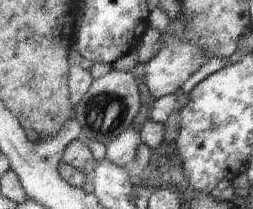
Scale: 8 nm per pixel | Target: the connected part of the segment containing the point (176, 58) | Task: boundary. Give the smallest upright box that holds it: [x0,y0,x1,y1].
[143,40,209,99]

